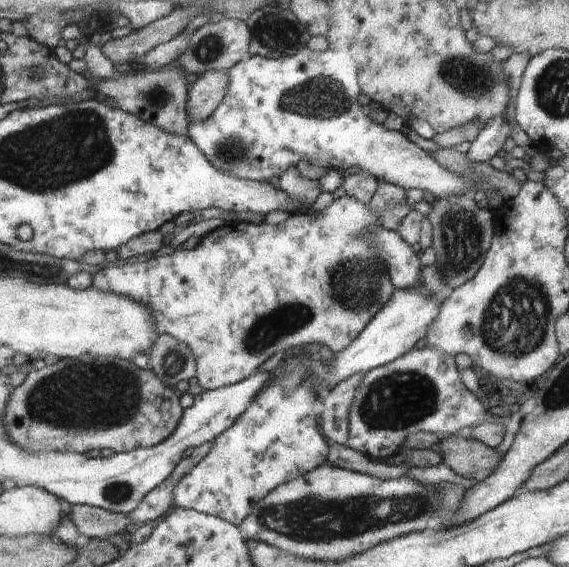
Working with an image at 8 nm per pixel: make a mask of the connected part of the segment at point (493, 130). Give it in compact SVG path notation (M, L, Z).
M506 113L498 115L479 132L479 137L472 141L465 154L472 161L488 162L507 145L507 140L511 138L511 131L512 127L506 119Z

